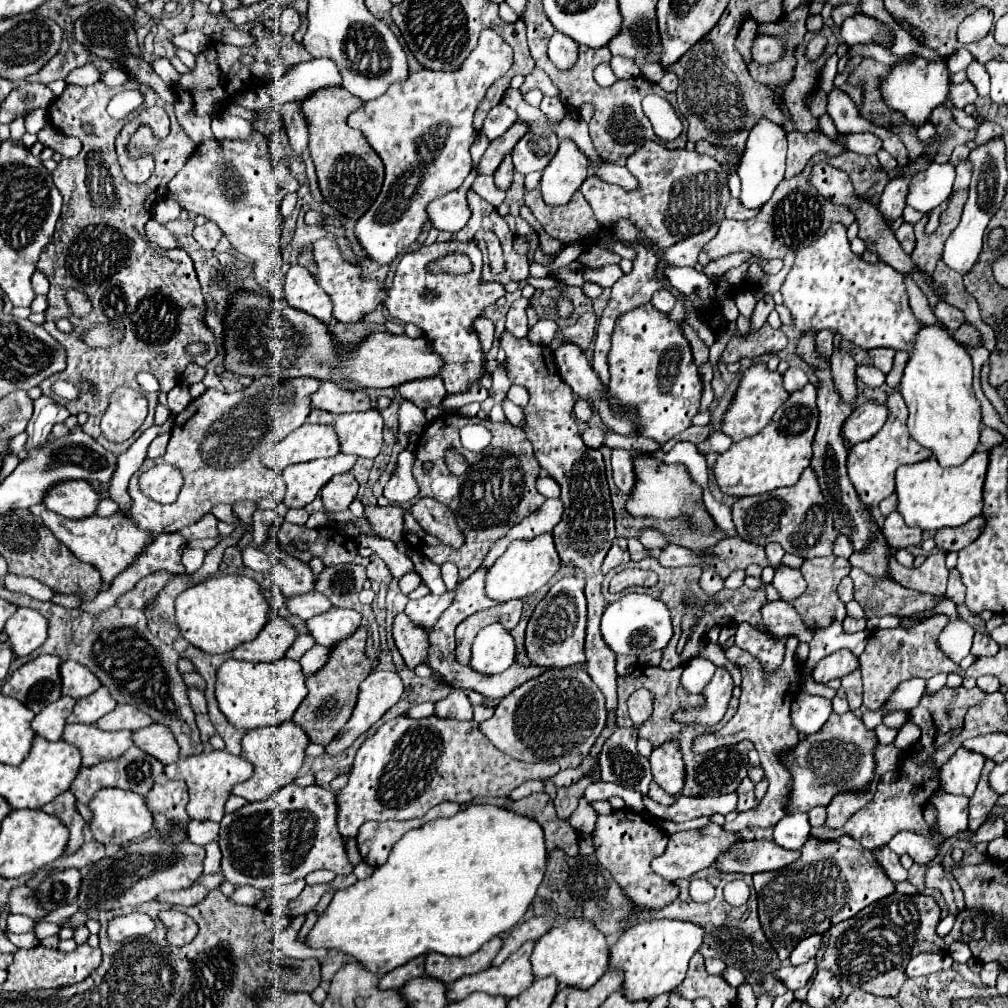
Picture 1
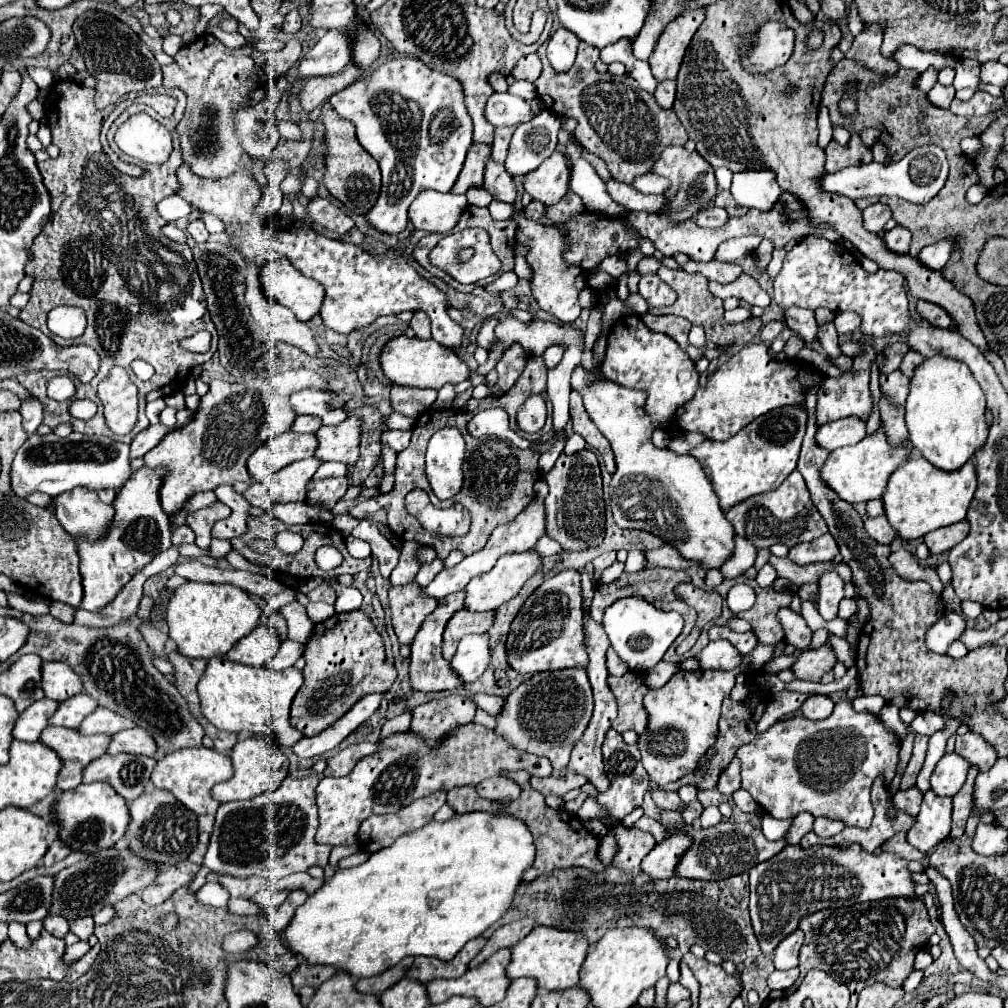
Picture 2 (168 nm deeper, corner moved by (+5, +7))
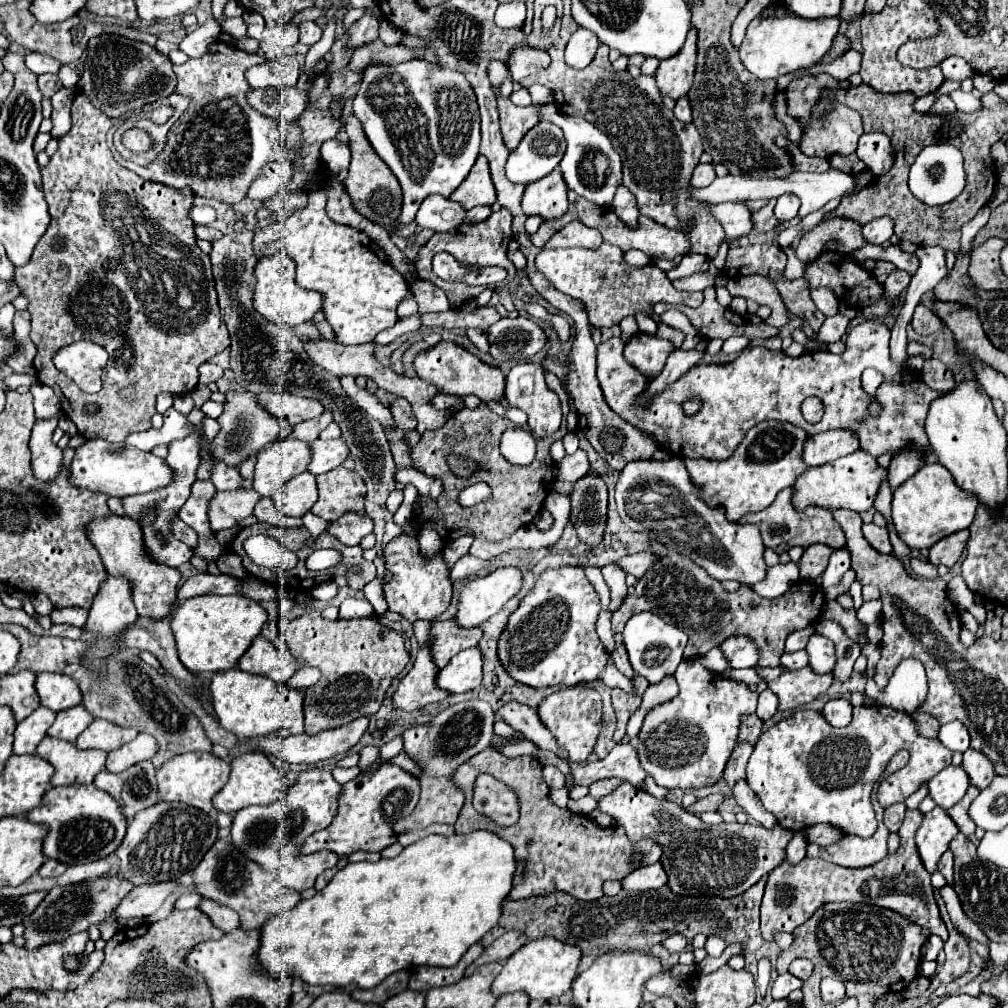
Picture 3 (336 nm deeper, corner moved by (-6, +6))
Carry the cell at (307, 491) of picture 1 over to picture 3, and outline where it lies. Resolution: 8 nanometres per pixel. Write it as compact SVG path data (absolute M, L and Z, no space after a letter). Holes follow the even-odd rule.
M299 474L295 478L291 478L287 484L283 484L273 496L273 506L285 514L285 516L295 516L301 518L305 516L311 506L317 502L319 494L317 494L317 484L315 484L315 476L313 474Z

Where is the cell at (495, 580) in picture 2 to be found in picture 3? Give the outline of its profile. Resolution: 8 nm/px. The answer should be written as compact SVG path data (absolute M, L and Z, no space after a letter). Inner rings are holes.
M497 568L487 576L465 580L457 604L455 620L459 626L475 628L513 598L523 584L523 574L517 568Z

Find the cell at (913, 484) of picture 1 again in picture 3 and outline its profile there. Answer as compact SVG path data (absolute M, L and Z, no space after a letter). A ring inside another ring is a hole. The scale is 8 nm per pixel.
M925 464L917 470L915 476L911 476L903 486L899 486L893 492L893 502L891 502L891 520L893 526L899 534L899 538L913 550L921 548L931 548L935 542L941 538L969 528L973 522L977 510L977 500L973 494L961 492L953 478L951 472L945 470L941 464Z

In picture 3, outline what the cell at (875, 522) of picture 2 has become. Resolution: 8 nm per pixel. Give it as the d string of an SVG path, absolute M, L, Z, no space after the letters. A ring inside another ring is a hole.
M873 522L871 524L863 524L863 536L867 538L867 542L881 554L891 554L893 546L889 542L889 534L887 528L879 528Z

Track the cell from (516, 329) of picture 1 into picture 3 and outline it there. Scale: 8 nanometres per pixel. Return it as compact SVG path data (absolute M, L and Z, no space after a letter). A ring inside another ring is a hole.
M525 362L525 364L515 364L509 374L507 374L507 386L505 386L505 398L513 408L523 410L529 416L529 428L537 438L551 436L553 432L559 430L561 424L561 408L559 408L559 398L555 392L551 392L545 384L545 368L541 364Z

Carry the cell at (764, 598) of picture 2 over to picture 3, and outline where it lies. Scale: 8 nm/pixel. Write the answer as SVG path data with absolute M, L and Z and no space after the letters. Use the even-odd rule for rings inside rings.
M661 546L659 552L657 552L657 560L655 564L637 580L635 584L635 592L629 594L623 602L623 606L615 612L615 616L611 618L611 624L613 624L613 632L623 632L625 628L625 622L637 614L637 612L653 612L657 614L659 618L663 618L665 622L673 624L673 626L679 626L683 628L683 632L687 632L689 636L689 642L687 642L687 648L685 648L685 658L697 658L697 656L703 656L707 654L711 648L715 646L721 646L723 640L731 638L731 636L749 636L751 640L755 640L757 648L761 650L759 654L759 666L779 666L779 658L785 650L785 638L795 632L795 630L801 630L809 624L815 622L815 610L823 610L823 604L825 604L825 598L823 598L823 590L819 586L815 586L811 582L797 582L795 584L795 592L789 588L785 594L781 594L779 598L773 598L773 600L767 600L767 598L761 598L757 596L749 586L741 586L737 592L725 592L721 582L713 580L701 566L697 566L691 558L687 558L685 554L679 554L679 550L675 548L669 548L669 546Z

